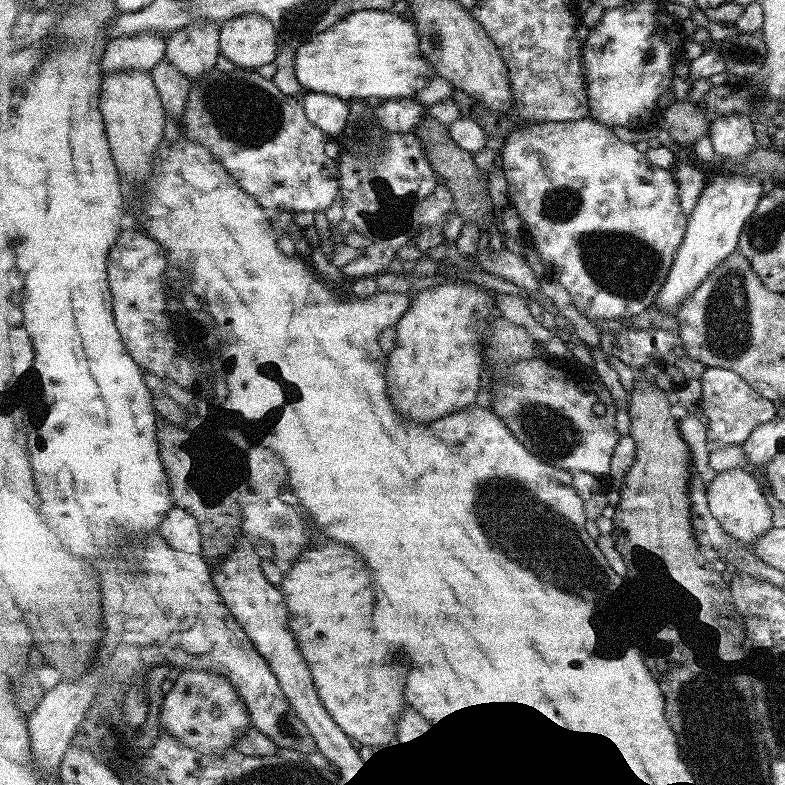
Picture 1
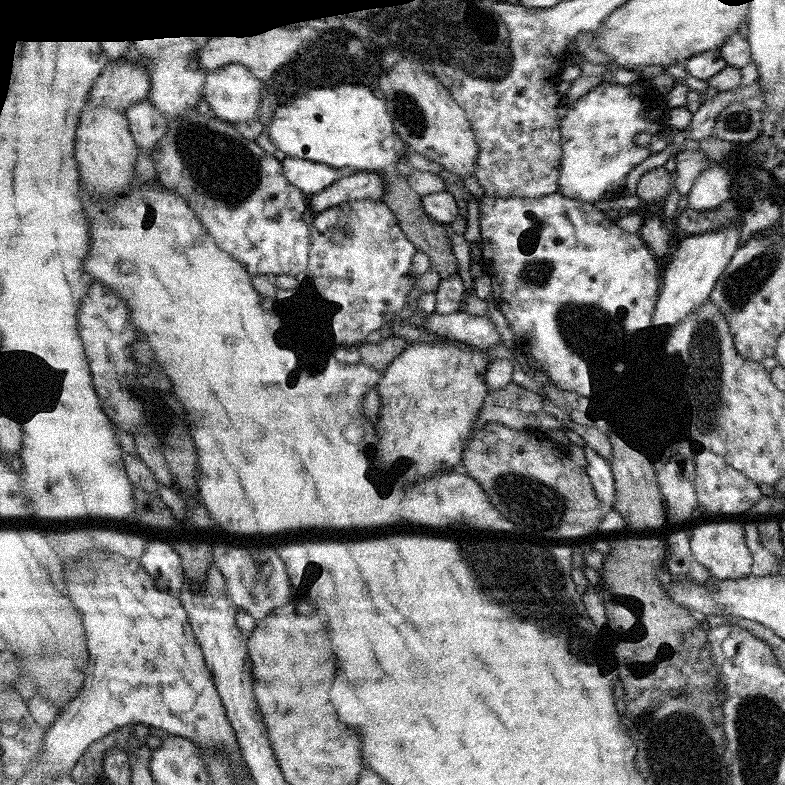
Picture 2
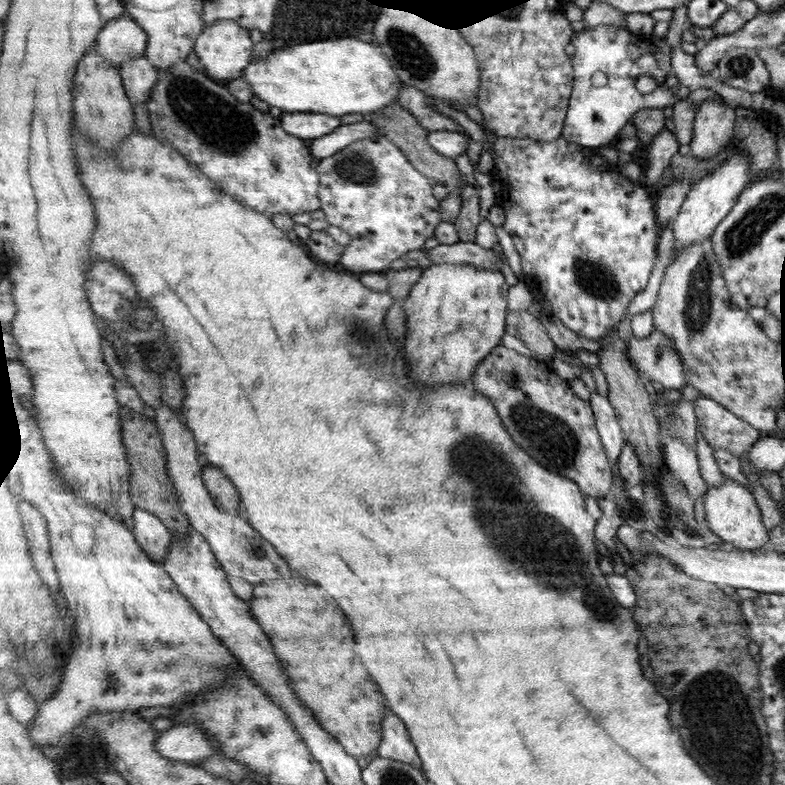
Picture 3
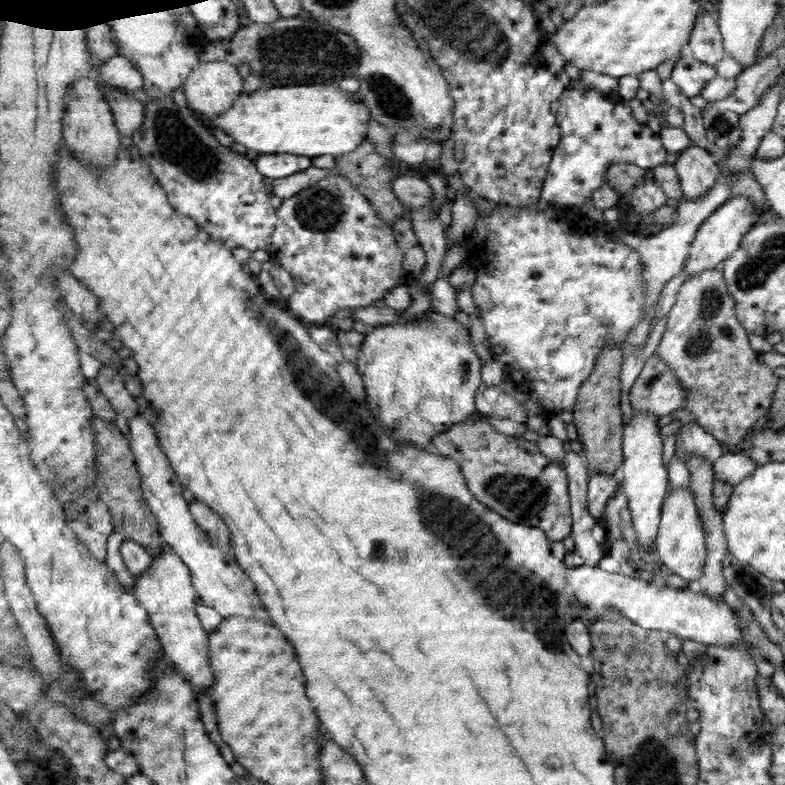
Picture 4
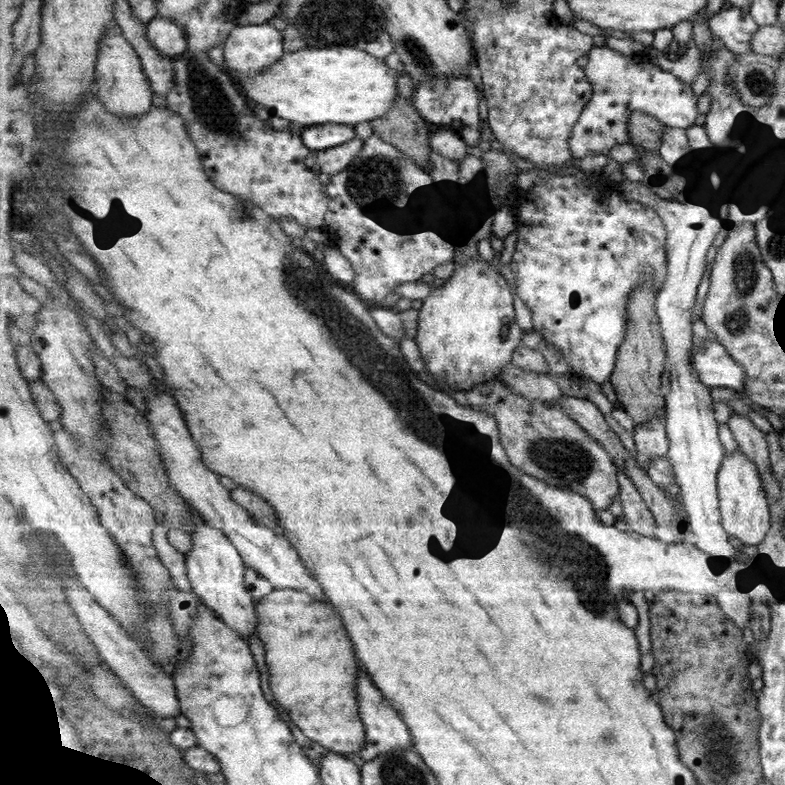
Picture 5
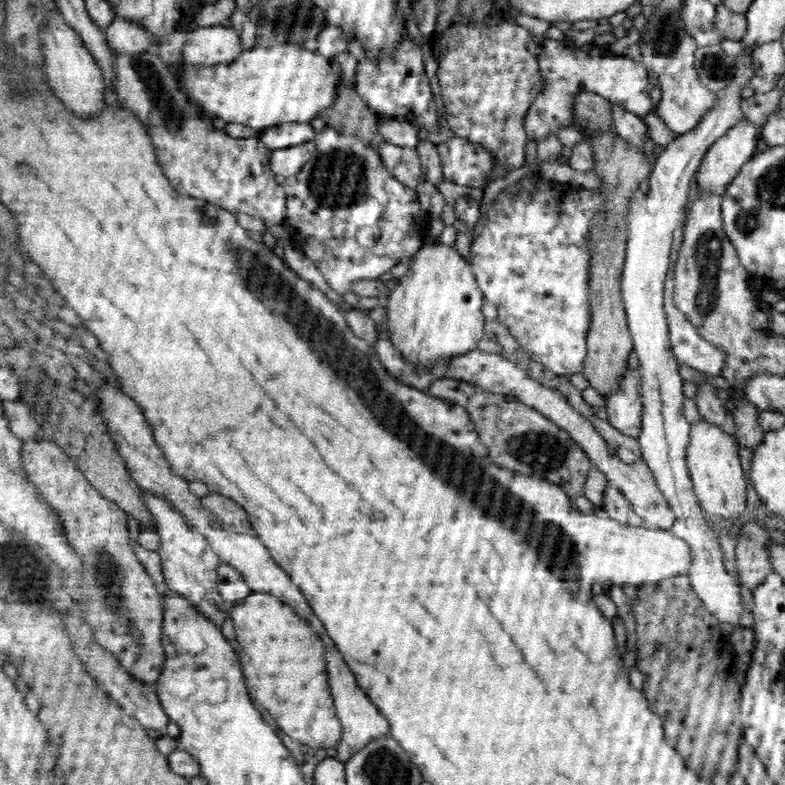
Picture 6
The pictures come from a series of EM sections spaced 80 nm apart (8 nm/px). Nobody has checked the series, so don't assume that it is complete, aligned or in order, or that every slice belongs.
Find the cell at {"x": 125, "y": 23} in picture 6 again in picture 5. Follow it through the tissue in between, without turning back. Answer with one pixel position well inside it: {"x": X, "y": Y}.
{"x": 167, "y": 35}

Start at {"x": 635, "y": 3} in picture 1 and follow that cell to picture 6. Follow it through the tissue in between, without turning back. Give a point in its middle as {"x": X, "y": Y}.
{"x": 569, "y": 70}

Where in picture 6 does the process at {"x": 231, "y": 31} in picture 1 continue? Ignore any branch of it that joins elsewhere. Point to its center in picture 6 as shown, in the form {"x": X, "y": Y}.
{"x": 209, "y": 46}

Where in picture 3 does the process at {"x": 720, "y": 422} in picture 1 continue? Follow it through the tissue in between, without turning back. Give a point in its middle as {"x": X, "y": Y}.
{"x": 719, "y": 426}

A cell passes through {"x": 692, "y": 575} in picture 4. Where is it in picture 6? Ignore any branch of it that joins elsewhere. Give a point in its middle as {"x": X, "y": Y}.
{"x": 717, "y": 471}

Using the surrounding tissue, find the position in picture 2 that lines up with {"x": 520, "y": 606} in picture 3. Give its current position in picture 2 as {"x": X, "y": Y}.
{"x": 507, "y": 639}

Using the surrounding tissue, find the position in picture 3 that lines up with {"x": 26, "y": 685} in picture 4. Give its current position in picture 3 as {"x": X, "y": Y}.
{"x": 58, "y": 677}

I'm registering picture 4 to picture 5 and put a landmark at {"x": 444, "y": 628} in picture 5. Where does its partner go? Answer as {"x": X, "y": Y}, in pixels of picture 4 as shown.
{"x": 397, "y": 661}

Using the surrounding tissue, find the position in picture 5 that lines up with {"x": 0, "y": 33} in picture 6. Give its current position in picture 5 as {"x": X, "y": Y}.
{"x": 47, "y": 20}

